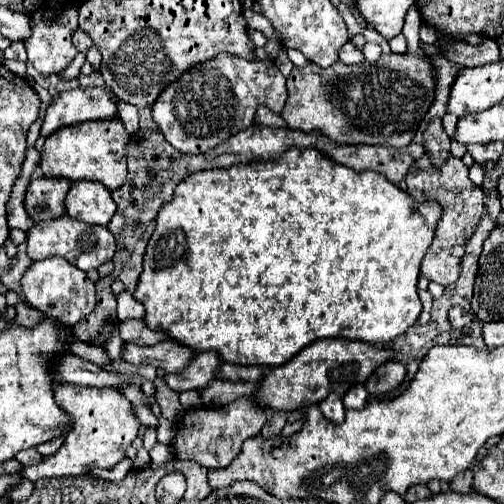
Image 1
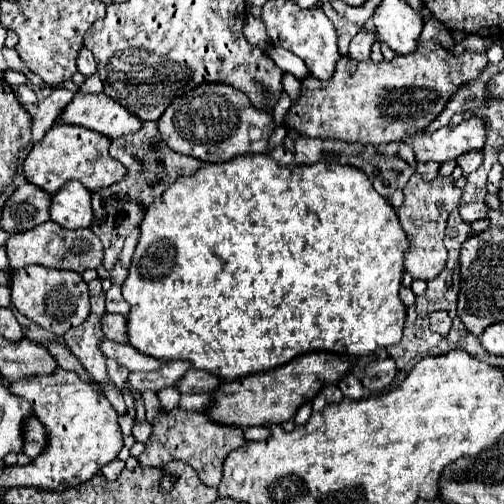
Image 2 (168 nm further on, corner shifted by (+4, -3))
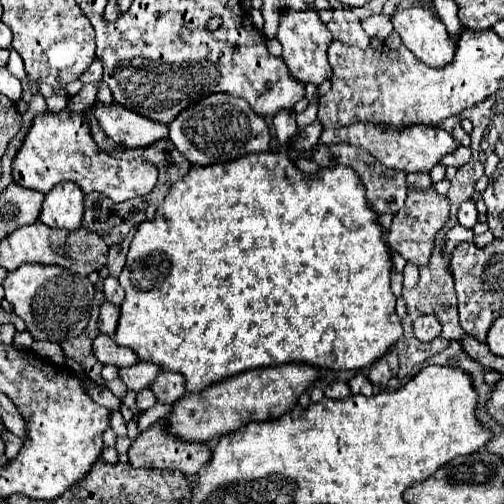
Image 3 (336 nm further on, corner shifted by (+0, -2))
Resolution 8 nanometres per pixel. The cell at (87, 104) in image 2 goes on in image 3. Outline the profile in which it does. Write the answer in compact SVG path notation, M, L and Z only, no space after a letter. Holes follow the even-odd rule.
M119 103L95 105L95 117L101 121L103 131L119 145L147 147L167 137L167 125L159 125L147 117L139 117Z

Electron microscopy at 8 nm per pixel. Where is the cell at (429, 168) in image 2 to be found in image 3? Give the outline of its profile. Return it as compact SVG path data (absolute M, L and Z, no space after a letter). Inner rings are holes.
M409 173L407 175L407 187L409 189L419 191L419 189L427 189L429 185L431 185L431 179L427 173Z

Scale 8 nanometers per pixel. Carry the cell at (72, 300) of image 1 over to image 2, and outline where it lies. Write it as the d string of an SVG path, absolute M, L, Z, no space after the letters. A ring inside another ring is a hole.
M25 266L13 274L11 300L15 308L29 320L63 336L67 330L79 326L89 314L89 290L81 274L71 270L57 270L47 266Z

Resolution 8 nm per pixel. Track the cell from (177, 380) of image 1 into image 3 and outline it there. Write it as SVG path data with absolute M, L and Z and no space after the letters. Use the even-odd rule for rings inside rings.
M139 361L137 365L131 365L131 367L119 367L119 377L127 385L129 391L137 393L141 389L147 389L149 383L157 377L159 371L161 371L159 365L147 363L147 361Z

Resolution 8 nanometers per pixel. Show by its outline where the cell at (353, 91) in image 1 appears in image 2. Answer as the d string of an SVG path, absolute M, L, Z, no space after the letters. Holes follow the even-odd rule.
M433 42L421 44L415 52L407 56L395 56L391 62L383 60L379 64L373 64L371 60L357 62L351 60L349 56L343 56L337 62L333 78L317 80L313 76L305 76L301 80L301 92L295 104L291 104L291 108L285 112L285 126L301 136L311 136L311 138L335 138L343 142L377 144L377 146L389 142L403 142L403 138L423 132L425 126L439 116L439 110L443 110L451 94L461 84L475 80L485 66L487 66L487 56L481 52L463 52L455 56Z

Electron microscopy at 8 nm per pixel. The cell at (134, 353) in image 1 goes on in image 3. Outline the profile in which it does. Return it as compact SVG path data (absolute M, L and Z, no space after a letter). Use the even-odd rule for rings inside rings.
M99 333L93 341L93 355L103 365L117 365L117 367L129 367L129 365L135 365L139 361L131 349L119 347L113 341L113 337L103 335L103 333Z

